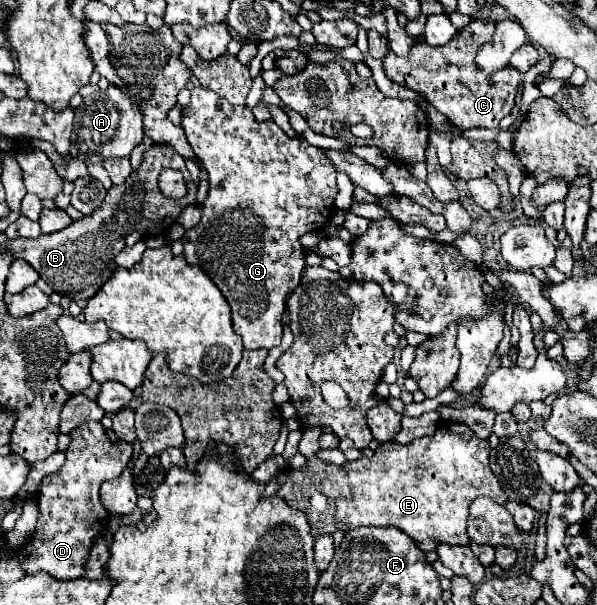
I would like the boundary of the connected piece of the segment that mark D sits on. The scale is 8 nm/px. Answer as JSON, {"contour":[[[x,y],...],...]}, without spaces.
{"contour":[[[84,422],[78,428],[74,428],[70,432],[70,436],[72,436],[72,442],[66,450],[64,466],[56,474],[42,478],[42,486],[38,492],[38,506],[40,506],[38,524],[36,524],[32,542],[28,542],[20,550],[20,566],[22,566],[22,570],[26,570],[26,574],[48,572],[60,580],[72,580],[72,578],[84,576],[84,564],[90,556],[94,538],[100,534],[100,528],[106,528],[106,524],[108,524],[108,512],[102,506],[100,494],[98,494],[100,486],[106,480],[118,478],[122,474],[122,470],[128,466],[130,456],[132,456],[132,446],[128,446],[126,442],[112,444],[100,422]]]}

